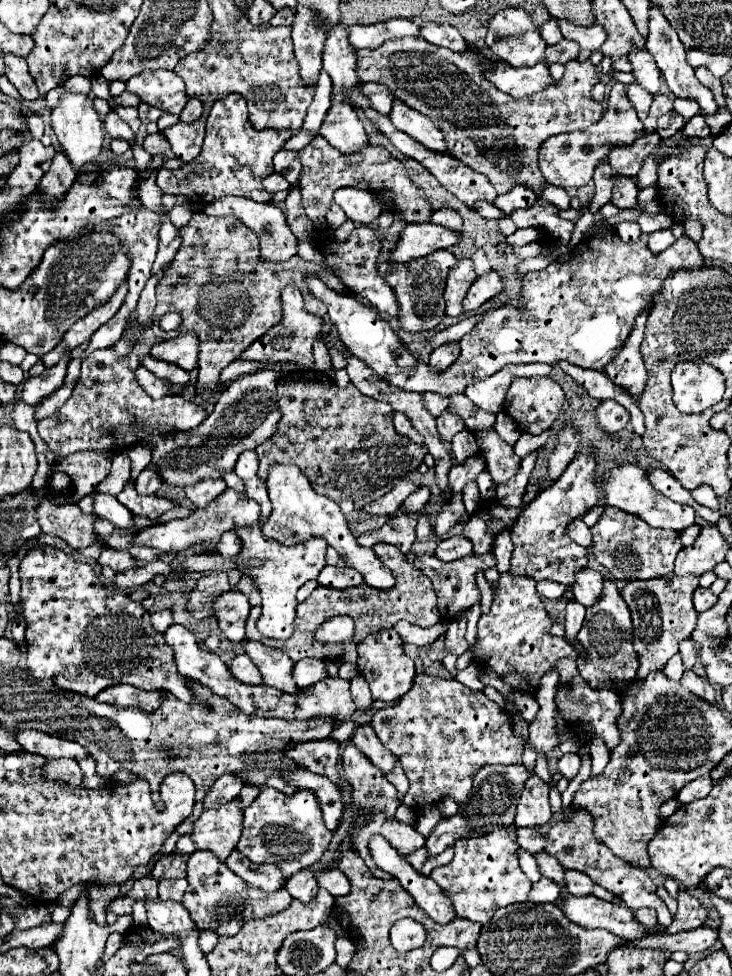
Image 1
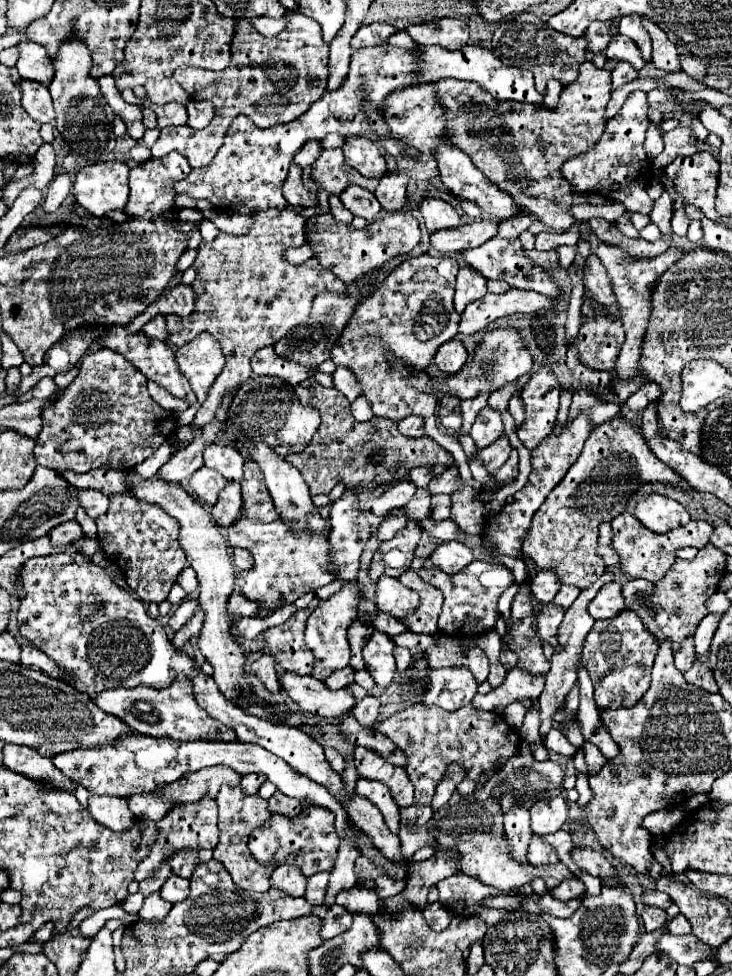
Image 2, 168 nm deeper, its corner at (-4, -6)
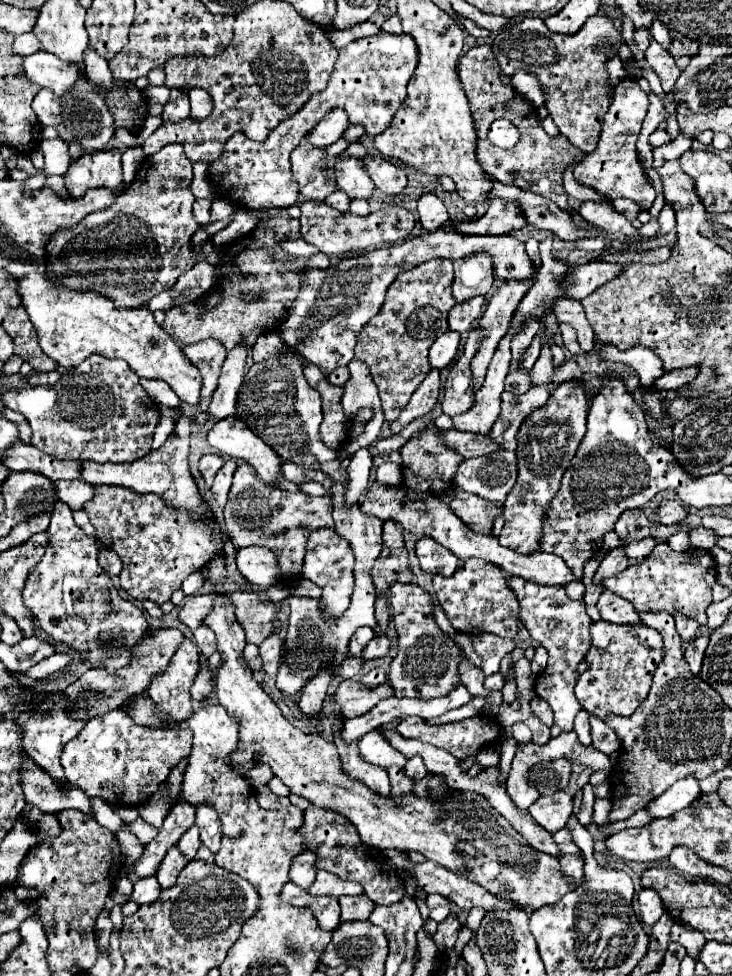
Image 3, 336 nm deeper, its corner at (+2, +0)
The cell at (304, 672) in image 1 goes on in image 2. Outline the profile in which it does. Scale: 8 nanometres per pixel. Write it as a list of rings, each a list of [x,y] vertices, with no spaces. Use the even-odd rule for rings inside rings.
[[[343,668],[343,670],[335,670],[331,676],[327,676],[323,680],[323,684],[329,688],[329,690],[339,690],[339,688],[345,688],[349,682],[353,680],[353,668]]]

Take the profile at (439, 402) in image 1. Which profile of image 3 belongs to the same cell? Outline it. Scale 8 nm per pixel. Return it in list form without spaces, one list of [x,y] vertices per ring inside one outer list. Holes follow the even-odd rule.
[[[481,328],[469,332],[463,354],[455,362],[455,366],[449,374],[445,398],[443,398],[443,406],[441,406],[443,412],[449,414],[449,416],[457,416],[457,414],[467,412],[475,402],[475,390],[473,390],[475,382],[473,382],[473,376],[471,376],[471,360],[479,350],[481,336],[483,336]]]

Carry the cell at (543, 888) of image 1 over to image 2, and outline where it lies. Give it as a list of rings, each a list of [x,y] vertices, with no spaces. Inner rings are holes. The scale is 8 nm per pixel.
[[[571,878],[571,880],[563,880],[559,886],[555,886],[553,890],[549,890],[553,898],[557,900],[571,900],[571,898],[577,898],[585,892],[585,886],[579,878]]]

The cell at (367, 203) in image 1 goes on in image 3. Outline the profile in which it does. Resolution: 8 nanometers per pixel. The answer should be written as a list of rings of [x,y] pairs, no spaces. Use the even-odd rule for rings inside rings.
[[[337,154],[333,158],[333,168],[339,190],[343,190],[349,198],[371,198],[375,184],[369,178],[361,158]]]

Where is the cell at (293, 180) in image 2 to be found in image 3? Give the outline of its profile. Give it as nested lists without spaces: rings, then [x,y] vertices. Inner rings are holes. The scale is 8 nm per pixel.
[[[307,138],[291,154],[293,176],[299,182],[299,192],[305,200],[325,200],[329,192],[337,190],[337,184],[327,182],[327,152],[313,146]]]

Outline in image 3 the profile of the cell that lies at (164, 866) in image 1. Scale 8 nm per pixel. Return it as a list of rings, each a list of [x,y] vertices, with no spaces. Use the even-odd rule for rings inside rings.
[[[191,826],[183,836],[181,840],[177,842],[177,846],[181,848],[181,852],[187,856],[187,860],[193,860],[199,846],[201,846],[201,840],[199,840],[199,828],[197,826]]]

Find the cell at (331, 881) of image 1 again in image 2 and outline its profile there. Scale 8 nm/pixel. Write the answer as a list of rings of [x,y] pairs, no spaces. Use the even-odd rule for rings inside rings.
[[[353,886],[351,890],[341,890],[337,894],[337,904],[345,906],[351,914],[375,914],[375,910],[379,910],[377,894],[361,886]]]

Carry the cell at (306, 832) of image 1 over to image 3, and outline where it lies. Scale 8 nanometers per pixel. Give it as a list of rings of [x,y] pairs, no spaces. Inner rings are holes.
[[[309,806],[305,810],[305,824],[301,826],[301,834],[309,840],[309,848],[317,852],[317,868],[337,874],[341,880],[353,880],[359,882],[365,890],[365,894],[381,906],[391,906],[403,900],[403,880],[395,866],[383,856],[383,852],[365,846],[359,838],[359,832],[345,820],[343,816],[337,816],[335,812],[329,812],[325,808]]]

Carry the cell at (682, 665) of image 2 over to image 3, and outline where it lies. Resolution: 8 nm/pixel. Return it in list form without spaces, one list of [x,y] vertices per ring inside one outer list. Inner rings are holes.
[[[675,612],[675,622],[677,622],[677,632],[683,640],[691,640],[697,636],[697,630],[699,630],[699,624],[693,620],[693,618],[687,618],[685,614],[681,612]]]

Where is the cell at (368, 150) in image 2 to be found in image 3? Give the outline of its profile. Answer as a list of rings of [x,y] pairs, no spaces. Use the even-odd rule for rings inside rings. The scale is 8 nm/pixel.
[[[365,156],[363,158],[367,172],[371,176],[371,180],[375,182],[375,186],[385,192],[387,196],[399,196],[403,194],[405,186],[407,186],[407,176],[405,170],[383,160],[383,158],[373,158],[373,156]]]

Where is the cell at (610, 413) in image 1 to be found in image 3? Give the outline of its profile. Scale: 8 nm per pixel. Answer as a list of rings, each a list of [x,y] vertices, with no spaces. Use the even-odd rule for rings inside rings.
[[[687,366],[687,368],[677,368],[671,372],[665,372],[661,378],[655,380],[655,388],[659,390],[679,390],[683,386],[687,386],[689,382],[693,382],[699,374],[699,366]]]

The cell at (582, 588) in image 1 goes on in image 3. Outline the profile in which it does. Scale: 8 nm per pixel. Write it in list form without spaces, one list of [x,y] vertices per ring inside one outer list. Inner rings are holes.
[[[605,590],[597,602],[597,608],[601,612],[601,618],[613,624],[631,624],[631,626],[639,626],[639,614],[633,608],[633,604],[609,590]]]

